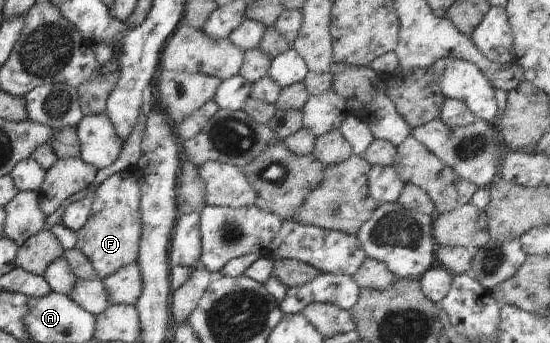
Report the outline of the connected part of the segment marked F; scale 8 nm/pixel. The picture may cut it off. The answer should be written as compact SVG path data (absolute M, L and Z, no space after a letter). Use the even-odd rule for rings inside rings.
M131 170L115 173L97 186L85 226L76 232L75 249L91 261L99 279L103 280L120 268L138 260L142 233L140 219L140 184Z

